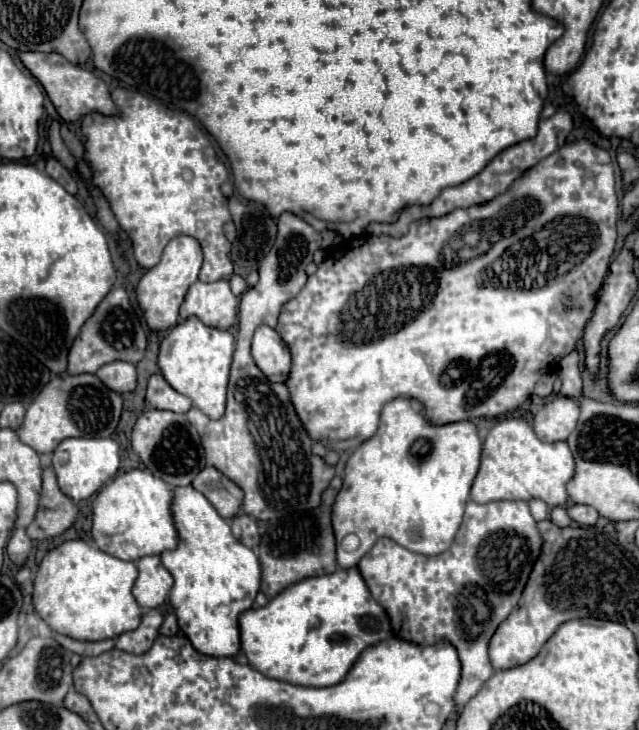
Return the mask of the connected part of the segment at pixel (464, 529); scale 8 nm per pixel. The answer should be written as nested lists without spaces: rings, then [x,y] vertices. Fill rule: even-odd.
[[[468,502],[466,518],[456,534],[454,544],[442,556],[422,556],[398,546],[390,538],[380,538],[374,548],[360,560],[358,570],[364,576],[372,598],[388,612],[392,620],[392,632],[396,638],[416,642],[420,646],[430,646],[440,640],[448,640],[460,656],[460,684],[454,696],[456,712],[482,688],[482,684],[492,676],[492,664],[488,660],[488,642],[502,620],[516,608],[528,574],[540,554],[542,538],[536,522],[528,510],[528,502]]]

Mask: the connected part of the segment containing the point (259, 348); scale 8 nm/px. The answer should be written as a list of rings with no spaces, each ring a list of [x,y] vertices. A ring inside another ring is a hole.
[[[270,326],[256,328],[252,338],[252,358],[272,382],[284,382],[290,374],[290,352],[278,332]]]

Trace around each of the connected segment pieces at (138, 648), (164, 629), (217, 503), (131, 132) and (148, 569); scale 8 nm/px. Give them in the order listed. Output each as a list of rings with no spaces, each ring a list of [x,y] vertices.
[[[140,628],[124,632],[116,638],[116,648],[130,654],[144,654],[150,646],[152,646],[152,640],[144,632],[140,632]]]
[[[168,614],[160,626],[160,634],[164,636],[174,636],[178,634],[178,622],[176,622],[176,616],[174,614]]]
[[[206,466],[196,476],[196,480],[192,480],[192,486],[210,500],[210,504],[218,510],[220,516],[232,518],[240,512],[242,490],[224,474],[220,474],[216,468]]]
[[[116,88],[112,92],[112,98],[120,108],[118,116],[102,116],[98,112],[84,116],[82,134],[86,142],[82,158],[92,170],[92,184],[104,194],[120,228],[132,240],[134,258],[138,266],[154,268],[160,262],[164,246],[174,236],[192,236],[198,240],[204,254],[200,280],[216,282],[222,278],[224,280],[230,278],[232,276],[232,262],[228,258],[230,242],[224,236],[224,224],[230,220],[230,212],[228,202],[220,192],[220,186],[228,180],[230,174],[226,166],[216,158],[212,144],[188,114],[169,110],[145,94]]]
[[[144,556],[136,564],[138,578],[132,586],[132,594],[142,608],[158,608],[166,600],[174,584],[174,578],[162,566],[158,556]]]

